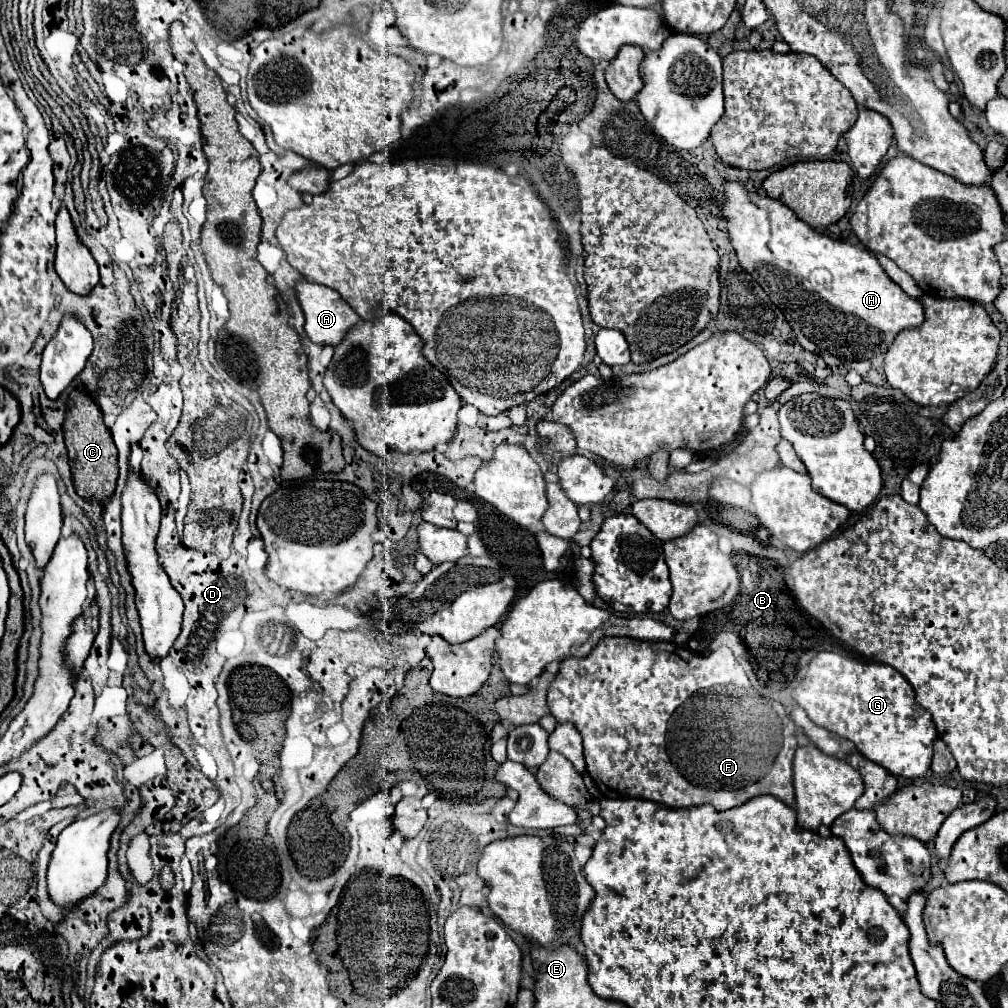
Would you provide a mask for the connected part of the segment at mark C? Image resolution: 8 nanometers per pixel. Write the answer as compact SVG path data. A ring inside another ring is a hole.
M76 388L68 396L68 414L64 420L64 438L74 478L74 488L78 496L88 500L98 500L106 504L108 498L114 494L116 478L118 478L118 462L116 462L116 446L112 442L110 430L102 420L102 412L94 406L92 398L82 390Z

